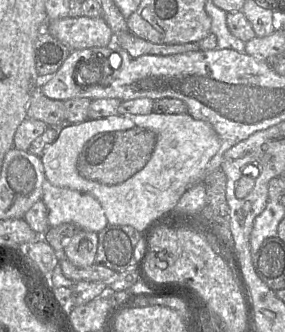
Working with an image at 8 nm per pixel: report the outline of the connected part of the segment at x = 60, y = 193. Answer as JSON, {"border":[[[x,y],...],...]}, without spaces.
{"border":[[[43,183],[43,203],[48,210],[49,227],[63,223],[99,233],[108,225],[100,203],[90,194]]]}

